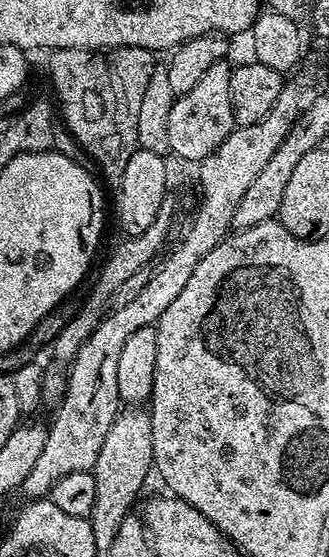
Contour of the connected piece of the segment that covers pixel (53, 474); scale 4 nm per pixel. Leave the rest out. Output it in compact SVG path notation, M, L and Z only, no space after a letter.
M161 260L152 269L146 287L142 287L142 292L131 303L105 312L101 317L96 330L70 363L68 392L55 410L57 413L52 425L47 426L46 447L42 447L42 455L38 455L30 475L26 475L20 485L19 492L25 493L25 498L47 498L62 475L87 473L94 467L98 451L102 451L102 443L106 440L106 431L110 431L116 414L122 408L118 391L118 359L122 356L122 346L128 342L130 335L134 335L134 331L142 331L142 327L147 325L155 326L162 311L178 299L184 288L178 287L174 269L166 269L166 262Z

